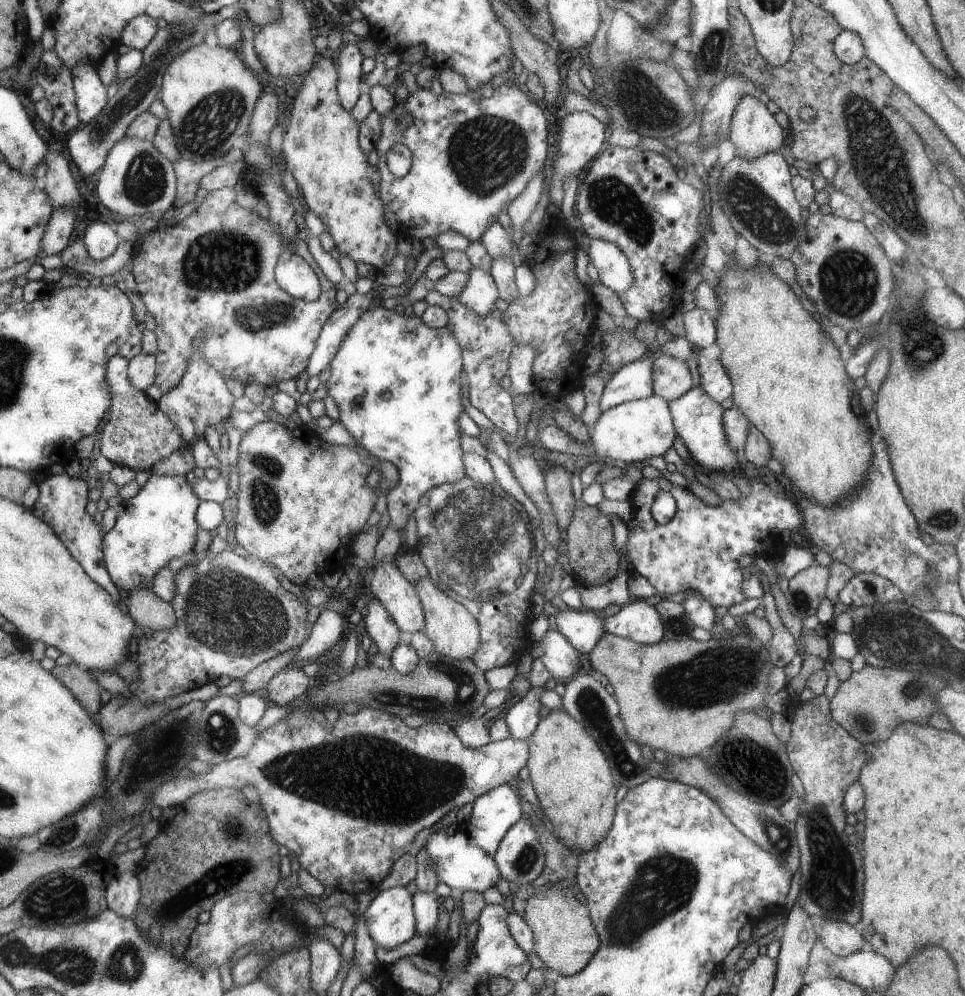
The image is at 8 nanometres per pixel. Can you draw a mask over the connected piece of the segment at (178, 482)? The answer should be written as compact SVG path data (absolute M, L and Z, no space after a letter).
M153 469L151 472L152 475L147 484L140 487L139 492L134 497L125 499L117 507L116 523L104 535L106 565L115 584L126 596L135 589L152 590L158 572L163 567L167 567L173 558L191 552L197 544L197 534L199 534L200 529L197 513L202 500L195 492L193 482L186 475L158 475Z

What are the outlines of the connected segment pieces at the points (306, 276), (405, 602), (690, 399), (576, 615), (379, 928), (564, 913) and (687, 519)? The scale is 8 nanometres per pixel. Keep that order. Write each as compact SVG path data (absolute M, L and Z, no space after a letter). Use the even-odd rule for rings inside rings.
M285 243L278 254L274 266L274 276L282 291L299 300L314 301L321 292L318 275L306 260L293 251L289 252L289 244Z
M385 557L372 563L370 592L385 607L399 630L409 634L422 632L425 624L422 603L391 559L393 557Z
M699 386L668 402L676 433L688 450L688 461L705 473L740 474L739 456L726 441L723 414L725 410Z
M590 610L559 611L555 622L557 631L576 648L579 654L591 651L605 632L604 622Z
M391 887L377 894L364 910L364 921L374 944L393 948L409 940L416 928L414 910L411 910L411 894L405 887Z
M552 884L546 889L543 886L535 888L525 903L521 917L531 929L534 954L542 960L544 968L555 970L559 975L571 976L581 971L601 943L586 904L575 898L567 887L558 888Z
M642 477L631 494L629 502L632 504L633 521L636 526L627 528L627 556L633 565L633 572L647 579L656 592L662 596L684 591L699 591L714 608L715 606L727 606L740 603L744 600L741 588L741 568L737 565L737 559L743 554L752 554L764 558L772 558L777 555L782 547L781 534L783 531L793 534L801 526L801 516L797 508L787 499L783 499L780 491L769 488L763 481L754 481L749 478L751 486L750 494L742 495L737 502L723 501L721 506L711 507L695 497L689 489L673 485L665 479L648 480ZM667 491L675 501L676 509L673 518L665 524L657 524L650 513L650 506L658 492Z

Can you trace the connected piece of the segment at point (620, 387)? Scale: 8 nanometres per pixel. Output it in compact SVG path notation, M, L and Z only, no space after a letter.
M647 354L623 365L602 386L599 406L602 412L625 401L644 399L652 393L652 364L655 356Z

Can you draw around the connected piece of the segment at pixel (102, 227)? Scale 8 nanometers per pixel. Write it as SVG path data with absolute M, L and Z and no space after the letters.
M96 222L89 226L82 239L89 258L96 262L101 262L111 254L115 254L121 241L115 229L103 222Z

